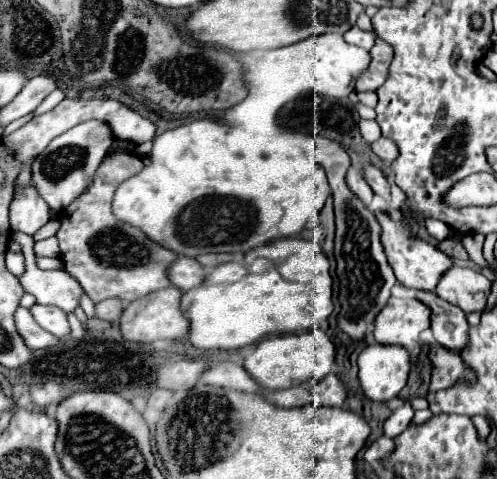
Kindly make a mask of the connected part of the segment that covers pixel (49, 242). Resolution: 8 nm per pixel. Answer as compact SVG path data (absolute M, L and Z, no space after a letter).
M50 237L50 239L38 241L38 243L34 245L34 251L36 251L36 255L44 255L44 257L60 257L58 239L56 239L56 237Z

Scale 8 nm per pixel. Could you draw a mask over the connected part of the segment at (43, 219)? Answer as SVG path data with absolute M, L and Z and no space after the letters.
M14 183L14 197L10 203L10 227L14 231L22 231L28 235L34 235L42 225L46 225L50 219L48 205L40 195L36 195L36 187L26 185L18 187Z

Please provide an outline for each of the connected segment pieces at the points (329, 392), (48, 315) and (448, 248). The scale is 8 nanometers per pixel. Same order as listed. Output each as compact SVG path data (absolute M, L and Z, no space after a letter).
M330 373L322 381L308 383L312 387L312 393L320 395L320 405L330 405L330 407L342 407L348 395L348 389L342 385L342 381Z
M34 305L32 315L36 319L36 323L46 329L48 333L56 335L56 337L66 337L70 333L70 325L66 319L66 313L60 311L58 307L48 307L48 305Z
M450 237L444 239L444 241L440 241L438 249L446 255L452 255L454 259L468 259L468 253L466 253L464 245L458 239L450 239Z

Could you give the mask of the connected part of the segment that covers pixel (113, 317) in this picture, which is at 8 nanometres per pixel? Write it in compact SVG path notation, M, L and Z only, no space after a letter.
M106 299L96 305L96 317L104 321L118 321L120 311L124 311L124 301L122 299Z

